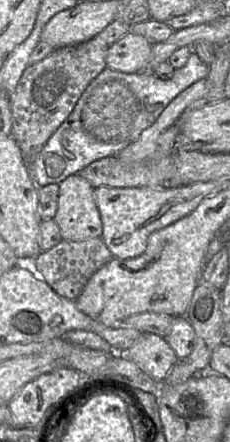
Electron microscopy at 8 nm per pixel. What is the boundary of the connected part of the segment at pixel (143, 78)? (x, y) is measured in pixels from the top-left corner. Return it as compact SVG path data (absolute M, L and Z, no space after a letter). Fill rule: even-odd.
M192 52L185 66L176 69L172 78L168 80L162 80L153 73L128 74L106 67L88 85L71 114L49 138L35 161L28 165L28 171L34 183L38 187L51 183L59 185L68 176L79 173L92 162L105 157L116 156L120 151L135 142L144 130L152 126L178 94L196 81L206 78L208 73L209 65L204 63L196 52ZM51 155L59 155L65 163L64 170L57 177L50 177L46 172L46 161Z

